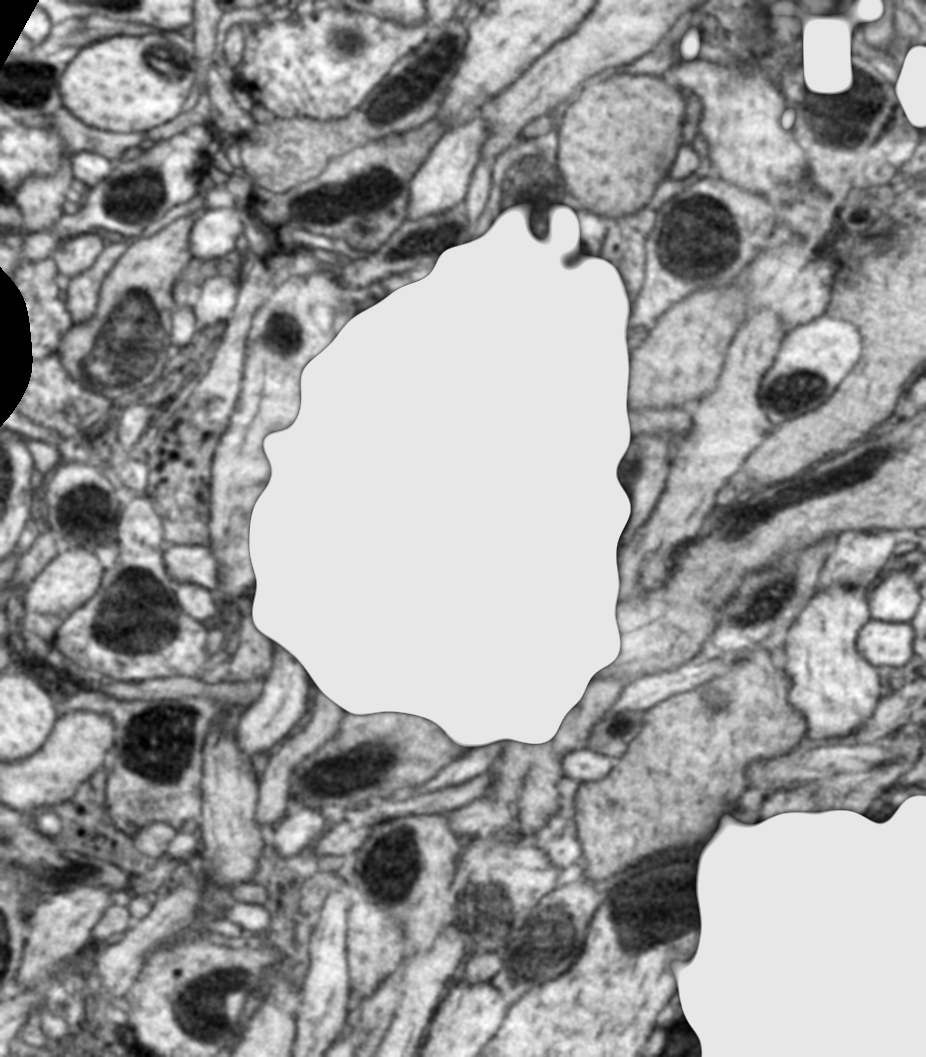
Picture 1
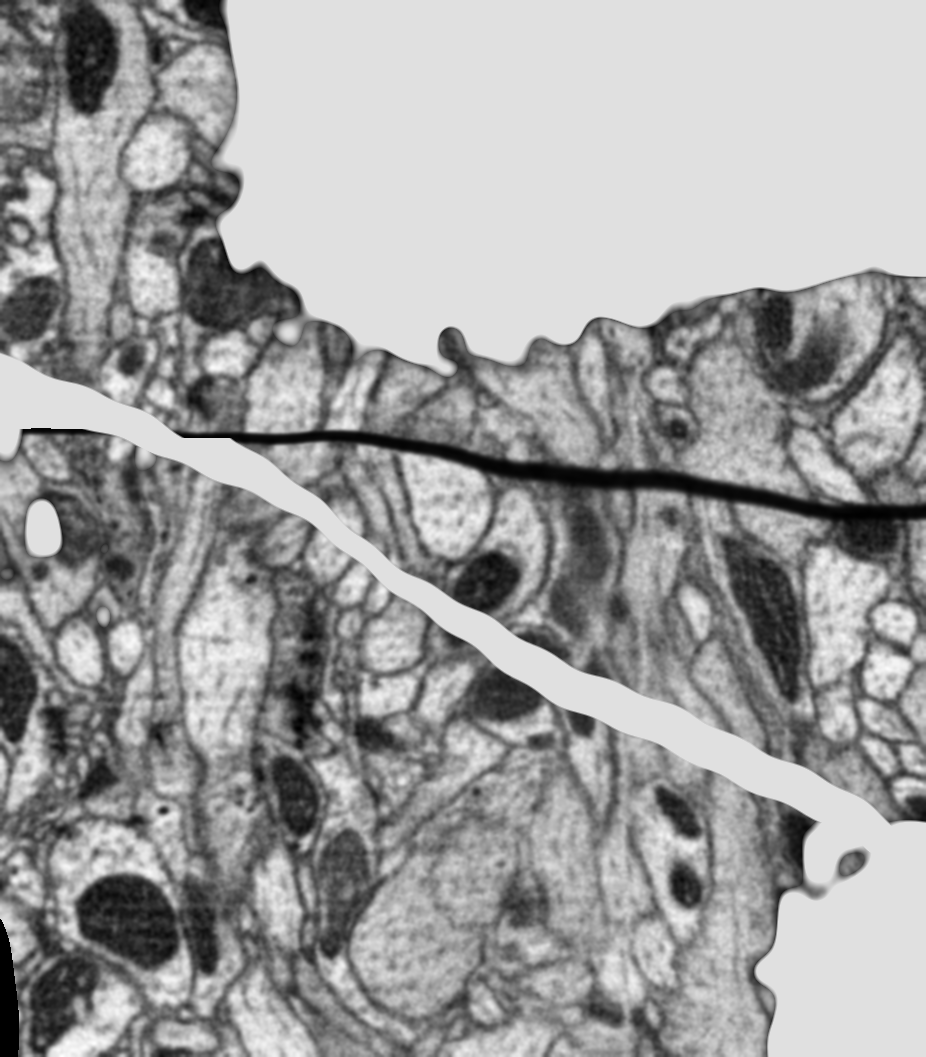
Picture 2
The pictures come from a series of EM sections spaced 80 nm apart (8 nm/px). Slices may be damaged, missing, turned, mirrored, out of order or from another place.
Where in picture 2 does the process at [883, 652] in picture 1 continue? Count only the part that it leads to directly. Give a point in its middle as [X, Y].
[900, 622]

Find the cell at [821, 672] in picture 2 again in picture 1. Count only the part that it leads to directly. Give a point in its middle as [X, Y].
[835, 688]

